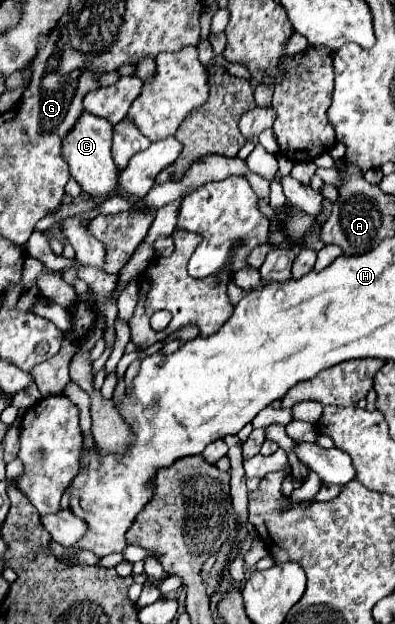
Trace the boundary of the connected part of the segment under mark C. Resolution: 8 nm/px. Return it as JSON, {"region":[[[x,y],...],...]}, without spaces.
{"region":[[[82,112],[78,122],[64,138],[64,160],[70,166],[70,174],[90,198],[102,200],[116,190],[118,170],[114,166],[110,146],[112,146],[112,124],[104,122],[104,118],[92,116],[90,112]]]}

